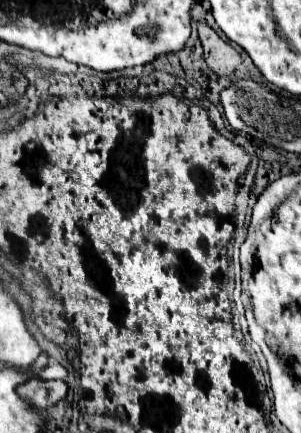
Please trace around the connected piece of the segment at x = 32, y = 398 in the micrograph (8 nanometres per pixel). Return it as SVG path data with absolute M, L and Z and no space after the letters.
M30 378L16 388L18 396L36 408L50 408L64 400L66 384L64 380L40 380Z

